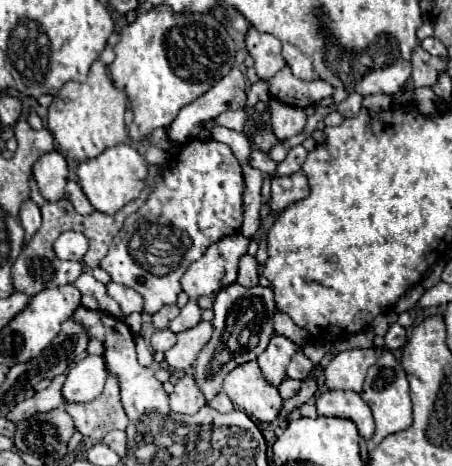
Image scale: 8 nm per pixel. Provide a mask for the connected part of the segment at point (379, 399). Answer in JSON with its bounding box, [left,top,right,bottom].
[360,350,412,450]

